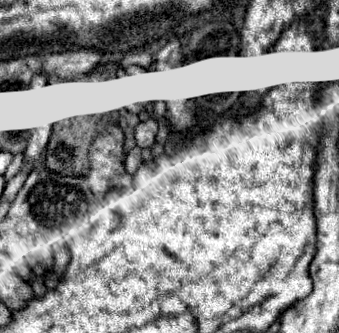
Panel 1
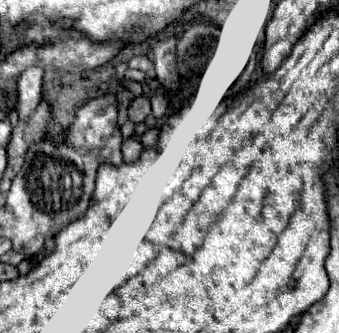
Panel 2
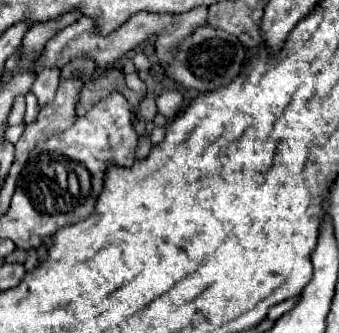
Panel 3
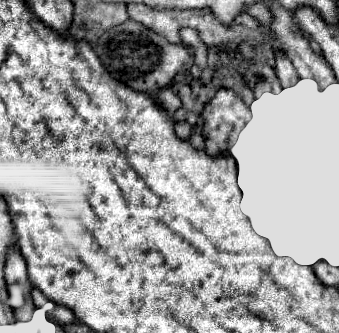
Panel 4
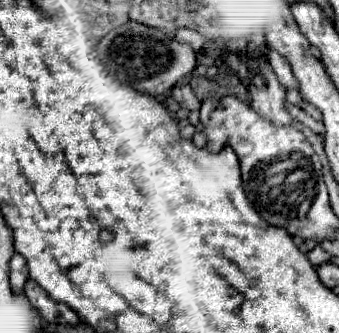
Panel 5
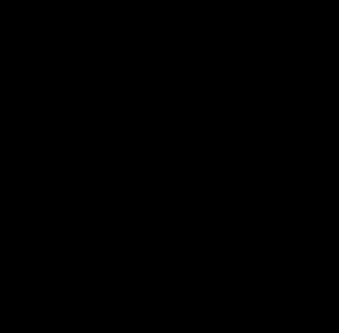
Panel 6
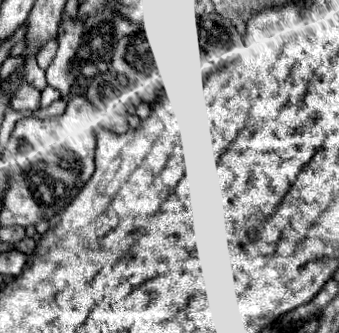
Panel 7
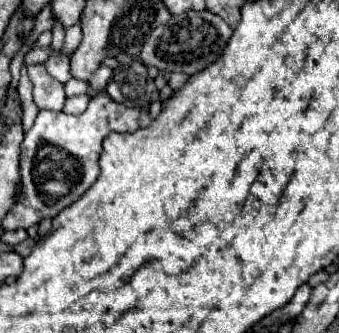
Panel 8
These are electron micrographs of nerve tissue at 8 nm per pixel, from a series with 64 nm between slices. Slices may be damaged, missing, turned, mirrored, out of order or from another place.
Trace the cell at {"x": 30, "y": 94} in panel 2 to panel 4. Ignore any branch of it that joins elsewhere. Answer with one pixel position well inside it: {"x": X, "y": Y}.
{"x": 288, "y": 79}

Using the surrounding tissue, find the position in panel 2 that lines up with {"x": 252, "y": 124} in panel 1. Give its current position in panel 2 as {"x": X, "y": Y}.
{"x": 258, "y": 113}

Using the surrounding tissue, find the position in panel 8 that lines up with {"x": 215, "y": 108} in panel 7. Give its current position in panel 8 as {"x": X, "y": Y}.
{"x": 195, "y": 113}

